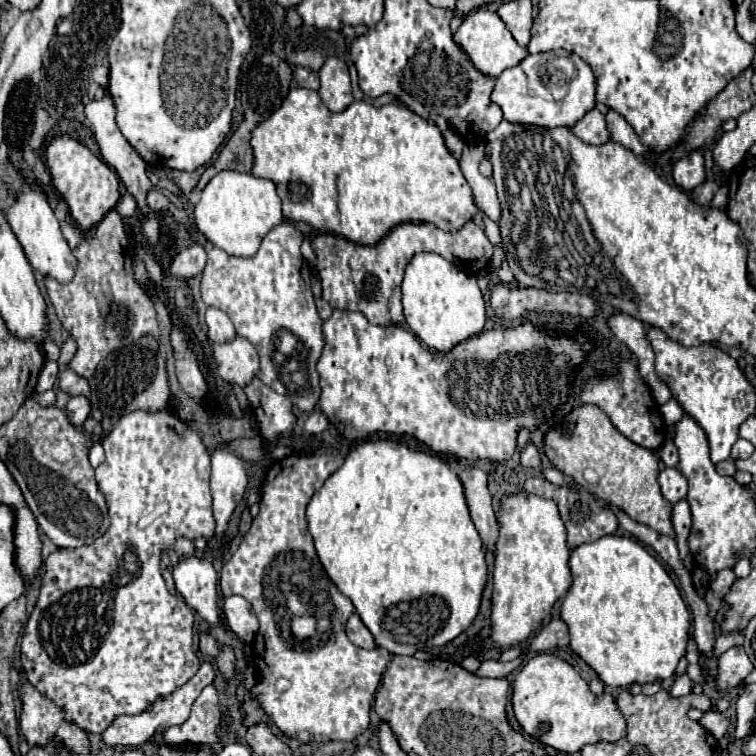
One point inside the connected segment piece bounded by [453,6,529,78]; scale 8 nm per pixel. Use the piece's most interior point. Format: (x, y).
(489, 45)

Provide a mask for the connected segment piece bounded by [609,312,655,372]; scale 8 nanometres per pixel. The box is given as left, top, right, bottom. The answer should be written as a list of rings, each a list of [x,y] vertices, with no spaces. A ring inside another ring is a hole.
[[[617,312],[615,316],[609,318],[609,326],[611,326],[613,334],[617,336],[617,340],[621,340],[637,356],[639,372],[655,372],[655,368],[653,368],[655,354],[647,340],[643,324],[633,316]]]

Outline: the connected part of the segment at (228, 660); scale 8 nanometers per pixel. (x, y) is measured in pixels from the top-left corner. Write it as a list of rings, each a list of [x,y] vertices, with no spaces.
[[[221,646],[221,652],[215,658],[219,670],[223,672],[225,680],[231,680],[235,674],[235,656],[233,656],[233,648],[231,646]]]

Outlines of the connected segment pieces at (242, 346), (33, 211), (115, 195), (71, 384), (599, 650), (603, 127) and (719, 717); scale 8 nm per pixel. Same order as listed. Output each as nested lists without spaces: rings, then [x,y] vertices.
[[[235,336],[223,344],[213,344],[213,358],[219,370],[217,374],[231,384],[245,386],[259,372],[257,348],[243,336]]]
[[[27,186],[25,190],[17,190],[15,192],[15,202],[9,206],[5,216],[7,216],[7,222],[9,222],[11,230],[15,232],[17,240],[21,242],[27,260],[31,262],[31,266],[37,272],[41,272],[43,276],[51,274],[59,282],[69,282],[73,278],[75,268],[77,268],[77,260],[71,254],[65,238],[61,236],[59,222],[57,222],[49,202],[45,200],[45,196],[41,192],[33,190],[31,186]]]
[[[59,136],[49,140],[49,144],[45,146],[45,164],[51,172],[53,186],[69,204],[69,212],[79,228],[91,228],[105,216],[105,212],[115,208],[121,196],[117,172],[109,168],[103,160],[93,156],[89,148],[85,148],[71,136]]]
[[[63,370],[59,374],[59,388],[69,394],[69,396],[87,396],[89,394],[89,384],[85,378],[77,376],[73,370]]]
[[[603,536],[595,542],[589,542],[589,544],[581,544],[577,546],[573,552],[571,552],[571,558],[569,558],[569,568],[571,568],[571,574],[573,574],[573,584],[567,592],[567,596],[563,598],[561,602],[561,620],[567,624],[569,628],[569,634],[571,634],[571,650],[575,654],[579,654],[597,674],[599,678],[603,680],[603,684],[607,686],[615,686],[615,688],[627,688],[631,686],[633,682],[639,682],[639,684],[645,684],[645,682],[655,682],[655,680],[667,680],[673,676],[675,668],[677,668],[677,662],[679,658],[685,654],[685,646],[687,646],[687,638],[689,638],[689,610],[677,590],[677,586],[673,584],[673,580],[669,578],[669,574],[665,572],[665,568],[633,538],[625,538],[625,536]]]
[[[597,108],[587,112],[585,118],[581,118],[579,124],[575,124],[571,130],[587,144],[607,144],[611,140],[605,116]]]
[[[715,710],[705,712],[703,718],[699,720],[699,724],[701,724],[707,732],[711,732],[715,738],[721,738],[721,736],[727,732],[727,728],[729,728],[727,718],[725,718],[721,712],[715,712]]]

